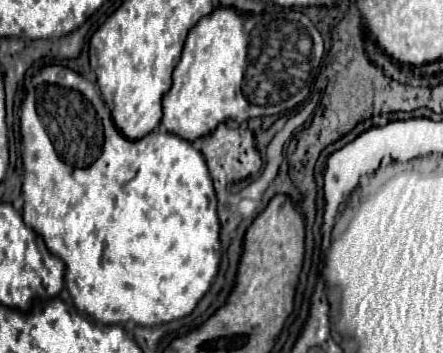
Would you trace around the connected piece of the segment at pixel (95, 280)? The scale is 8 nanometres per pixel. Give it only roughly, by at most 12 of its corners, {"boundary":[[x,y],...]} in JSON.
{"boundary":[[47,65],[23,219],[97,323],[189,315],[219,267],[203,155],[129,141]]}

